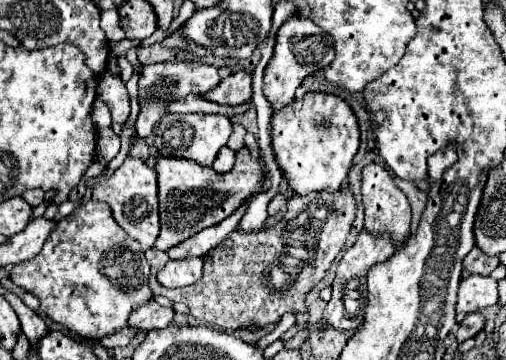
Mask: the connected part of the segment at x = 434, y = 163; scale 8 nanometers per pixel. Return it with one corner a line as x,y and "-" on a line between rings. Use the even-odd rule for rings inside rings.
448,145
444,149
440,149
438,153
434,153
430,159
428,159
428,177
430,181
436,181
442,177
442,173
452,167
454,163
458,161
458,155
456,155
456,145

